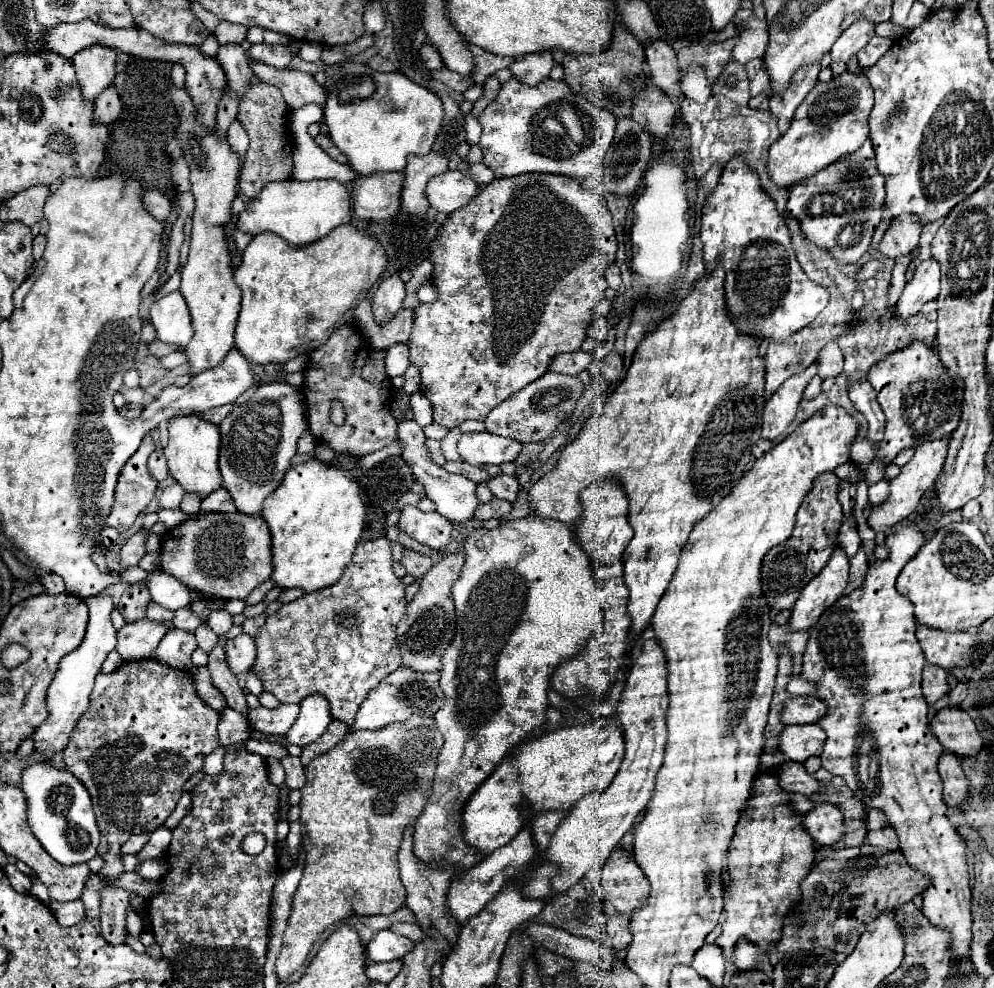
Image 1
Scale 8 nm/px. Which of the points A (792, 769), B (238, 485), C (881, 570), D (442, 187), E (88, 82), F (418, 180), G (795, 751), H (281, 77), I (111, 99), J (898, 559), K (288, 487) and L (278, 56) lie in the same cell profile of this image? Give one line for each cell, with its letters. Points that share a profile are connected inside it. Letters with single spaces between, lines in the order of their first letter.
A
B
C J
D
E
F
G
H
I
K
L

